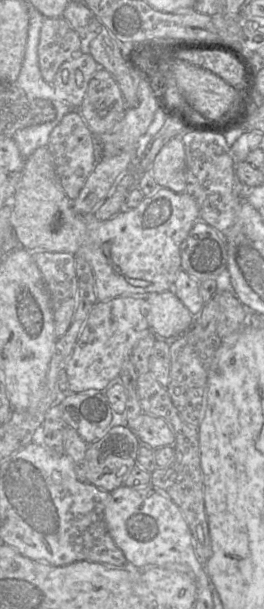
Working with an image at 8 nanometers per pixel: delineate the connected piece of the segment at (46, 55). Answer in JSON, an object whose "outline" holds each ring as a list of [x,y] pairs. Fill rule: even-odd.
{"outline":[[[63,17],[45,18],[40,31],[38,62],[43,79],[52,83],[62,63],[81,53],[81,37]]]}

